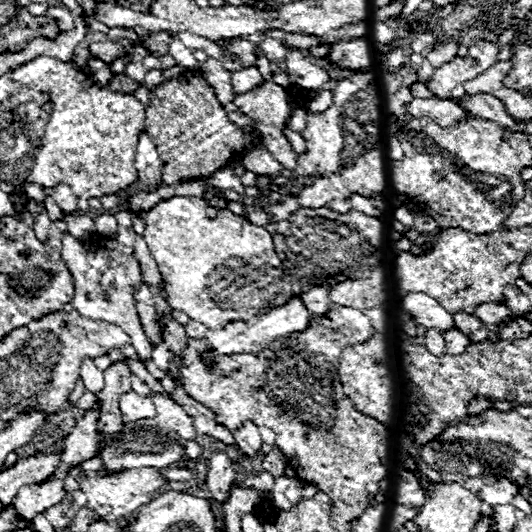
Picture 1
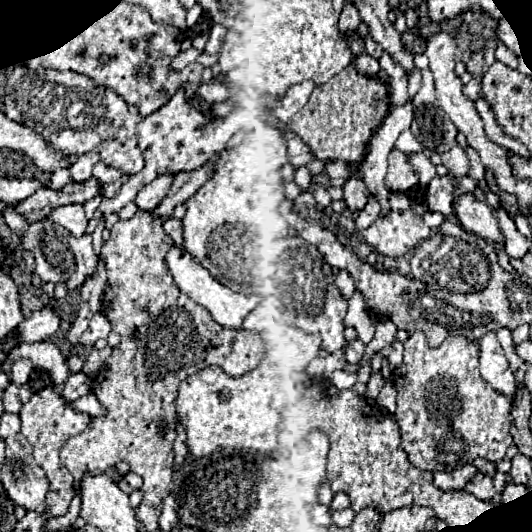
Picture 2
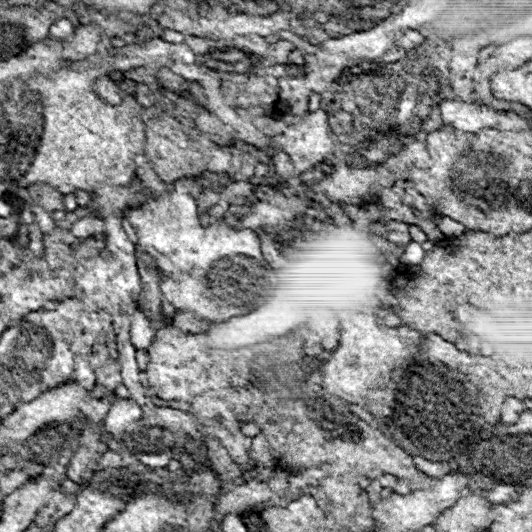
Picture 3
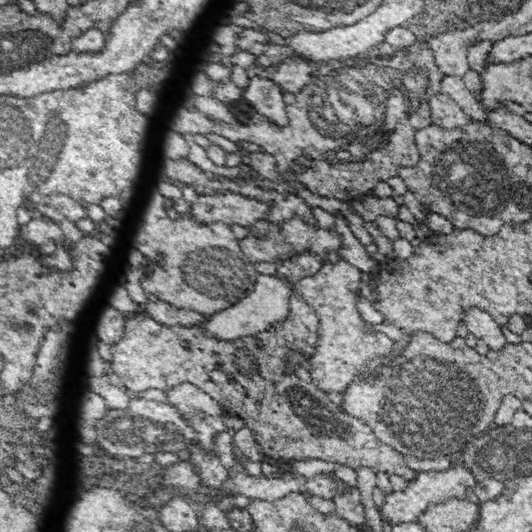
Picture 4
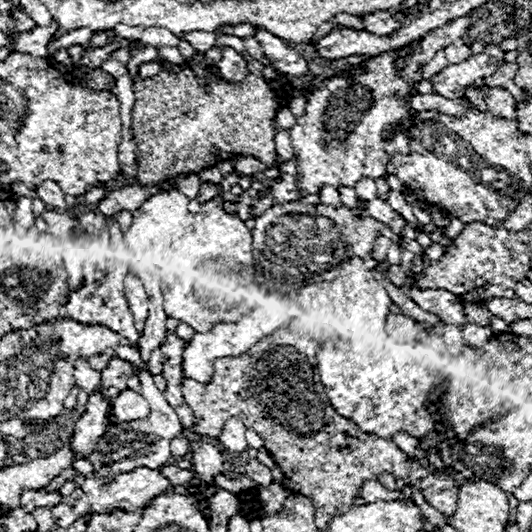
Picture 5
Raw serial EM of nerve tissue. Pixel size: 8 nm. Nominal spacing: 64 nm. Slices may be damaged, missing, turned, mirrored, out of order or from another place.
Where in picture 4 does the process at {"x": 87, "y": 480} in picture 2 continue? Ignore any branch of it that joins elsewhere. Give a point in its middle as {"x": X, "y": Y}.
{"x": 431, "y": 489}

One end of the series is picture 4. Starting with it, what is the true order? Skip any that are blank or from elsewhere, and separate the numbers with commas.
4, 3, 2, 1, 5

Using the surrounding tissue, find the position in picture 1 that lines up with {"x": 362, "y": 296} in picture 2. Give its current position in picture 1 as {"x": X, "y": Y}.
{"x": 364, "y": 200}

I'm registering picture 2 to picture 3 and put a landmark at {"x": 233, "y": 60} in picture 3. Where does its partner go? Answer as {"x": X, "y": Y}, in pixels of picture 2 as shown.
{"x": 431, "y": 130}

